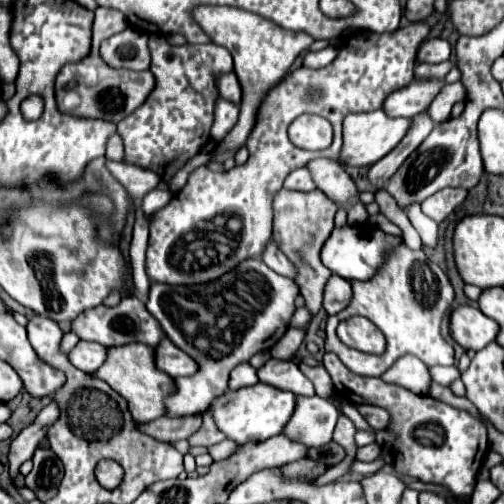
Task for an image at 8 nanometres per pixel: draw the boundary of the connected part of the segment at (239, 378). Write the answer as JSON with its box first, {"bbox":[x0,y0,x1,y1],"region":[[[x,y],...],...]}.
{"bbox":[229,363,259,389],"region":[[[241,363],[239,367],[235,367],[231,371],[231,379],[229,379],[229,389],[241,389],[241,387],[249,387],[259,383],[257,379],[257,371],[249,365],[249,363]]]}

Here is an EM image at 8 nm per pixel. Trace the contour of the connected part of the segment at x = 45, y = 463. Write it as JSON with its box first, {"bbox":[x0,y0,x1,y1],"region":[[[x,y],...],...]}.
{"bbox":[25,449,63,503],"region":[[[37,449],[33,455],[33,469],[25,477],[25,485],[37,495],[41,503],[47,503],[57,495],[63,479],[63,465],[51,449]]]}

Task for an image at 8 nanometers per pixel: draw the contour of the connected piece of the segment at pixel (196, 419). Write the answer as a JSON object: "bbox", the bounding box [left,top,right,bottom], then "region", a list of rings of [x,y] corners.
{"bbox":[137,415,201,443],"region":[[[191,415],[191,417],[181,417],[181,419],[159,417],[149,423],[137,423],[137,429],[141,433],[159,441],[167,441],[167,443],[187,439],[199,427],[201,427],[201,415]]]}

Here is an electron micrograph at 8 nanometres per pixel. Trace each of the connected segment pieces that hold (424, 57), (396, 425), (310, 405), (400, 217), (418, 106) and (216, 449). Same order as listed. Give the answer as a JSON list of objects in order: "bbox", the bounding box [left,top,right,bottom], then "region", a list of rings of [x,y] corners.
[{"bbox":[417,39,451,63],"region":[[[427,39],[425,43],[421,43],[419,51],[417,51],[417,59],[421,63],[443,63],[447,61],[451,55],[451,47],[445,39]]]},{"bbox":[323,353,490,499],"region":[[[325,353],[323,365],[333,379],[335,391],[341,397],[353,403],[371,403],[389,411],[391,421],[387,429],[395,433],[391,453],[393,453],[393,467],[397,473],[415,477],[421,483],[441,485],[453,495],[453,499],[471,497],[477,483],[475,479],[479,467],[490,449],[487,427],[477,417],[473,417],[463,409],[451,407],[443,401],[431,399],[427,395],[415,395],[405,387],[389,385],[379,377],[361,377],[349,371],[335,353]]]},{"bbox":[283,395,339,447],"region":[[[319,395],[297,397],[295,411],[287,421],[283,435],[305,447],[323,447],[331,441],[339,411],[331,399]]]},{"bbox":[375,189,409,225],"region":[[[385,189],[375,191],[375,203],[379,205],[381,215],[385,215],[391,223],[395,223],[395,225],[409,225],[409,219],[405,215],[405,211],[397,207],[395,199]]]},{"bbox":[383,79,443,117],"region":[[[413,79],[407,87],[393,91],[385,103],[383,103],[383,111],[389,117],[415,117],[421,111],[425,111],[431,101],[435,99],[435,95],[439,93],[439,89],[443,87],[441,81],[431,79],[431,81],[419,81]]]},{"bbox":[207,439,235,461],"region":[[[225,439],[225,441],[221,441],[221,443],[217,443],[217,445],[211,445],[211,447],[207,447],[207,451],[209,451],[209,455],[213,457],[213,461],[219,461],[219,459],[225,459],[225,457],[229,457],[233,451],[235,451],[235,443],[233,441],[229,441],[229,439]]]}]

